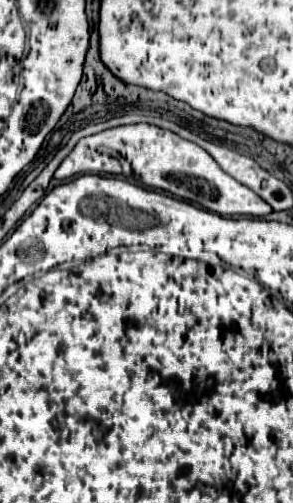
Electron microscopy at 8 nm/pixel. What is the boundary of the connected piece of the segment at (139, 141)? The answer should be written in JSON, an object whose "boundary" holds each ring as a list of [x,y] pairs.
{"boundary":[[[128,124],[116,126],[92,136],[82,138],[74,150],[64,158],[58,166],[54,178],[66,180],[76,174],[112,174],[134,178],[136,182],[166,190],[182,200],[196,202],[210,212],[218,212],[222,216],[266,216],[272,208],[250,188],[236,182],[228,176],[216,162],[210,158],[206,150],[198,144],[180,138],[178,134],[152,126],[152,124]]]}

